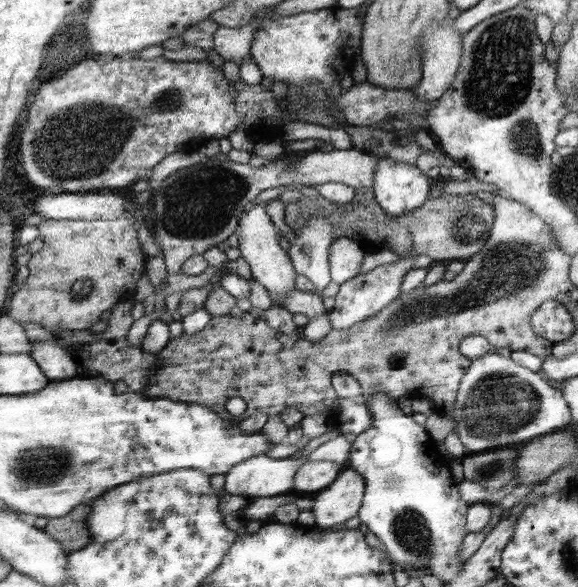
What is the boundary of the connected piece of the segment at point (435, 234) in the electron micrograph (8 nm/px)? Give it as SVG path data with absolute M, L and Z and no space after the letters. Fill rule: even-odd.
M356 188L356 195L354 196L354 199L349 204L337 204L334 202L329 202L326 199L320 199L318 200L316 196L310 196L310 197L304 197L304 199L300 199L300 201L294 201L294 203L285 203L285 223L291 227L294 231L296 231L300 225L304 225L306 221L308 221L313 215L316 216L326 216L333 225L333 232L335 233L336 237L340 238L350 238L354 241L357 241L363 248L365 248L365 251L368 252L370 250L376 251L378 248L390 248L390 250L394 251L398 257L418 257L418 256L428 256L433 261L442 261L442 260L458 260L458 261L468 261L470 260L475 254L479 254L480 251L484 251L485 247L487 246L487 242L489 239L491 239L491 231L492 226L495 225L495 219L496 219L496 210L493 208L493 205L491 203L485 203L483 200L480 200L478 196L474 194L458 194L458 195L452 195L450 193L444 193L441 194L438 198L432 198L427 199L426 202L424 202L423 206L418 207L416 210L409 211L408 213L405 213L403 217L392 217L391 215L388 215L386 211L383 210L382 207L379 206L378 200L375 198L375 194L372 188ZM317 203L323 203L325 206L325 212L322 212L321 215L317 215Z

